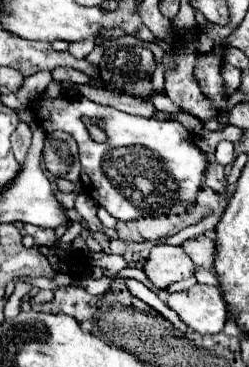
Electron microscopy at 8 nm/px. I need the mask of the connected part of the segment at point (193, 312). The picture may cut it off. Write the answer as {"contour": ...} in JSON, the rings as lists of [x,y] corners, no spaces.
{"contour":[[[196,283],[188,291],[168,295],[166,303],[190,329],[200,335],[220,333],[228,319],[228,309],[218,287]]]}

